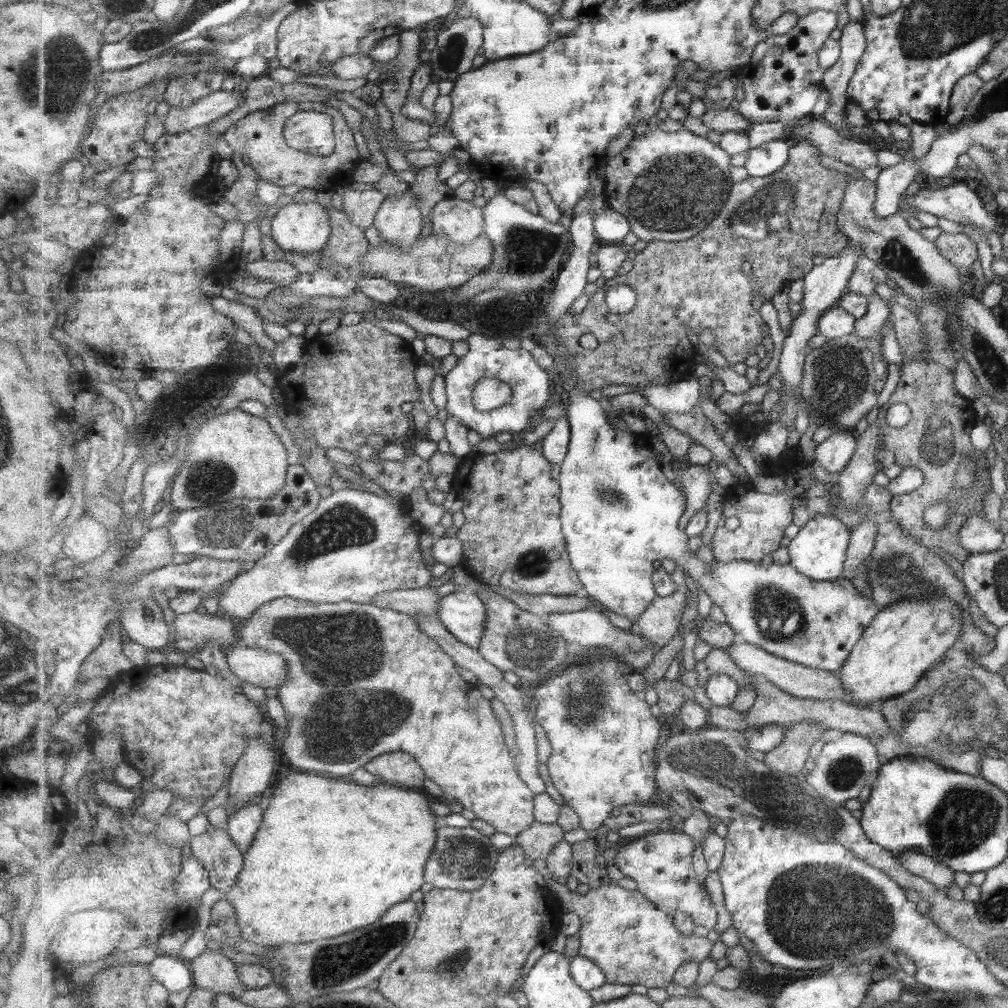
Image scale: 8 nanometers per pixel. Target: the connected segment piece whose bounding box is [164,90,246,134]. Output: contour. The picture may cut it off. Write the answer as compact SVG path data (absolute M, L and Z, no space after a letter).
M215 91L188 107L172 107L164 118L164 127L170 134L208 127L246 102L245 95L235 91Z

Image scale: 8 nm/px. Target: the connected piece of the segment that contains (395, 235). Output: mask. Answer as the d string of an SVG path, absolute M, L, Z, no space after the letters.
M405 190L385 200L376 216L374 227L380 233L381 240L409 250L423 234L419 202L416 197Z

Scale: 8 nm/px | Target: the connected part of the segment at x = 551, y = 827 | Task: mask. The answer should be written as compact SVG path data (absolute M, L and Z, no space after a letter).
M536 821L533 826L517 836L517 842L532 859L547 859L562 840L567 836L566 830L555 824L541 824Z

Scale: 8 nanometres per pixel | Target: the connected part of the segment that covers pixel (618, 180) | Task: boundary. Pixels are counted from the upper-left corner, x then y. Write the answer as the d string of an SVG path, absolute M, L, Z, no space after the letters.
M649 129L645 134L635 137L622 153L605 160L605 201L610 208L629 219L631 230L639 240L647 243L674 243L690 239L717 219L729 200L734 188L731 157L720 144L713 144L711 140L697 136L689 130L665 132L665 129Z

